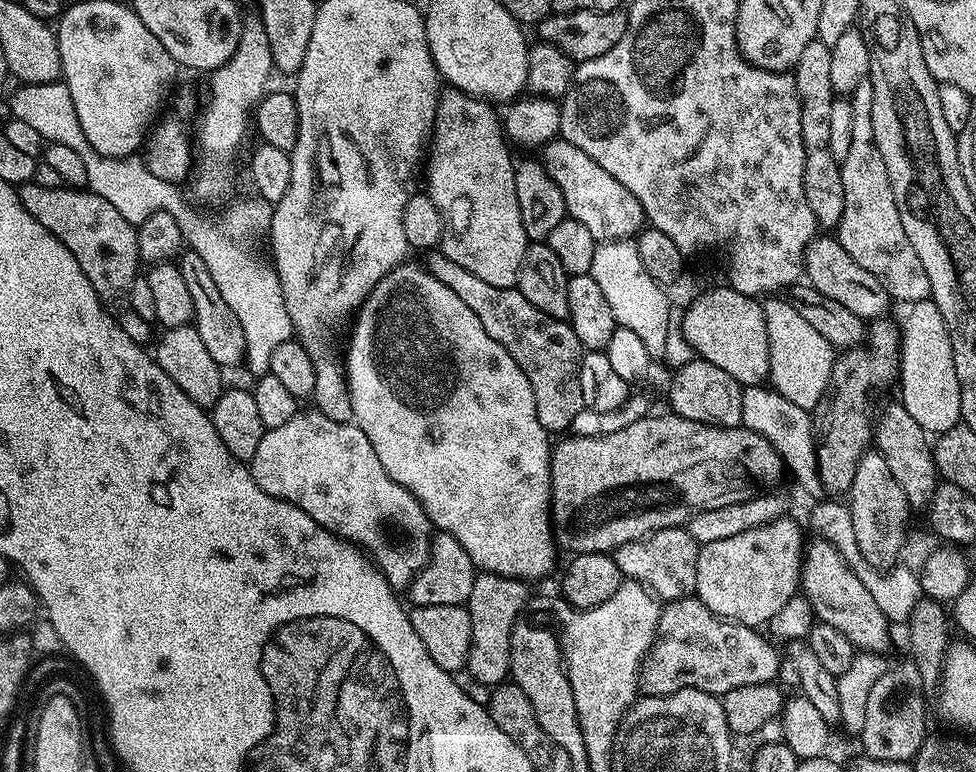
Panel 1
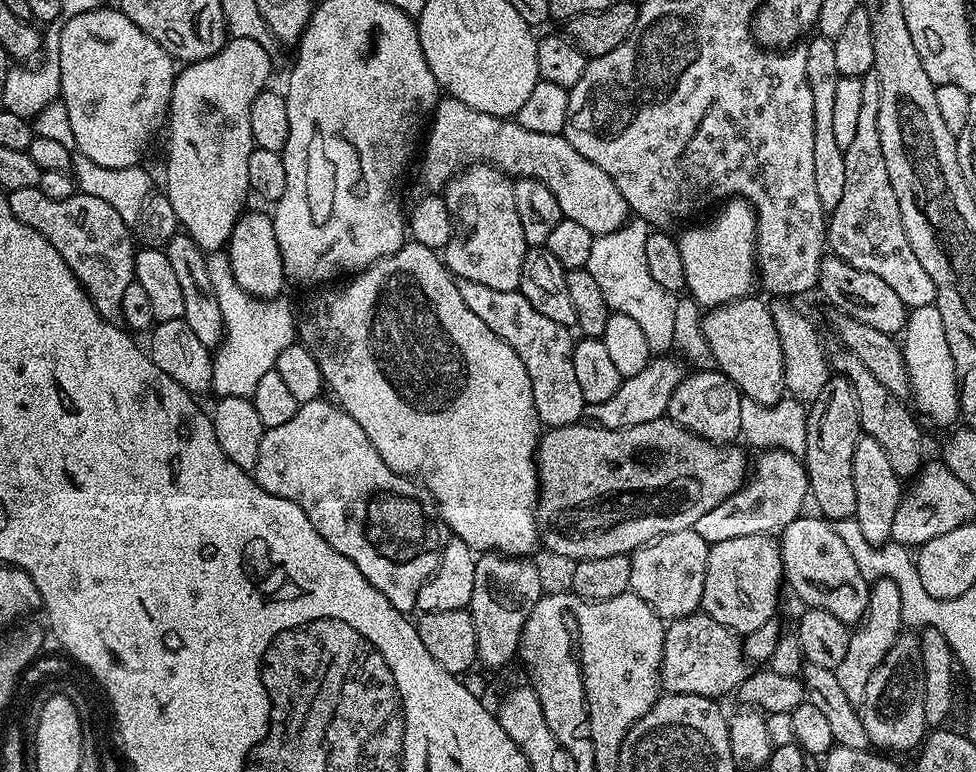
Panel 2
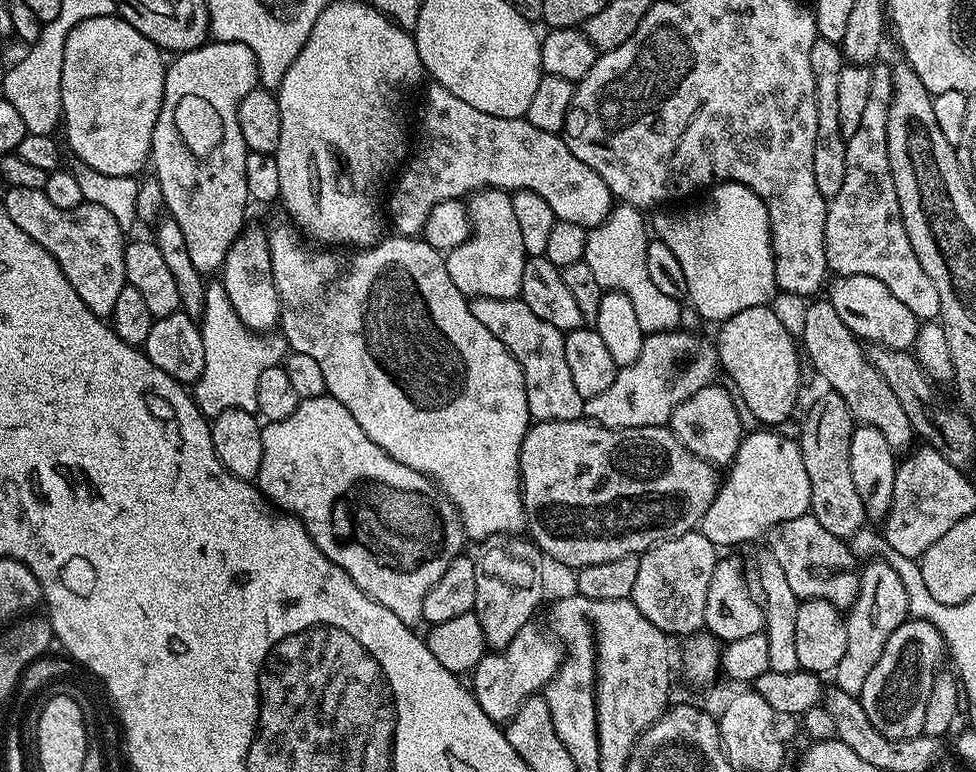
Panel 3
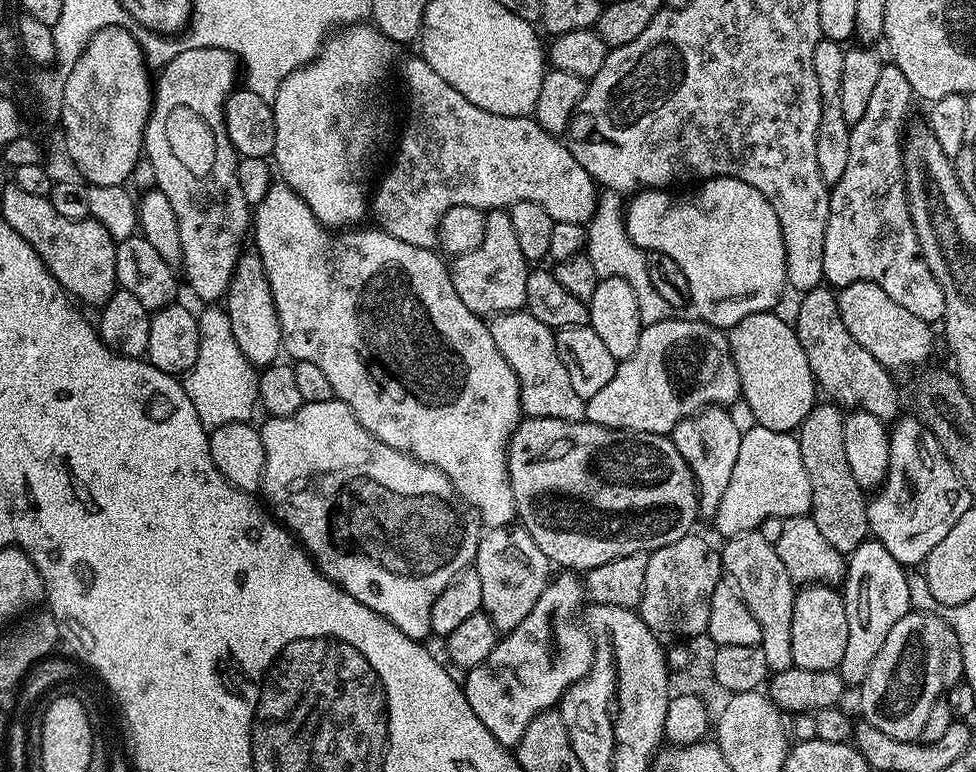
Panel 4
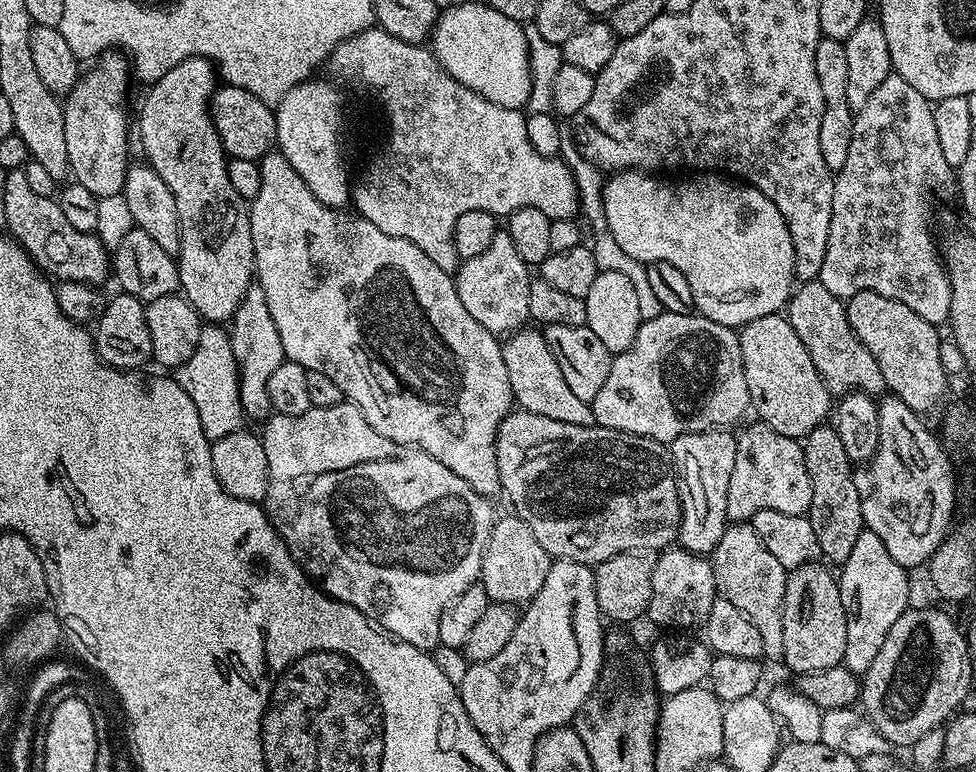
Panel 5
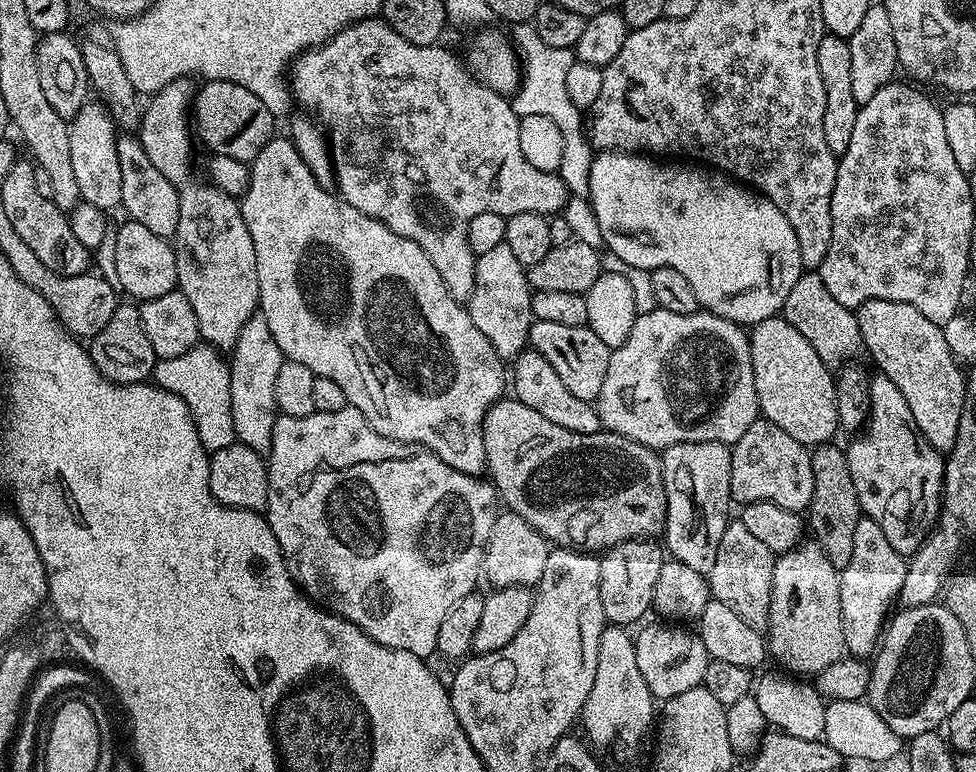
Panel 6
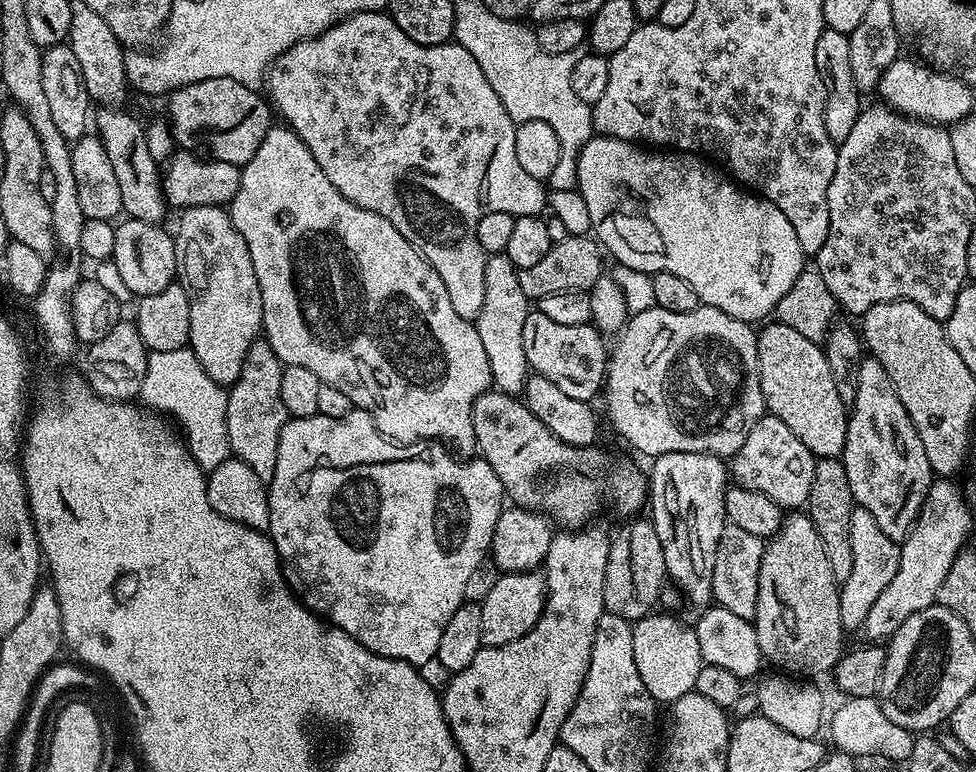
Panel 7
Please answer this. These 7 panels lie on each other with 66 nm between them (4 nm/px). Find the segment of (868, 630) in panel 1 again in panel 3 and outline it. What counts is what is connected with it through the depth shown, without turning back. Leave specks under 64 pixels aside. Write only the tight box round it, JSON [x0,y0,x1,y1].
[770,514,860,610]

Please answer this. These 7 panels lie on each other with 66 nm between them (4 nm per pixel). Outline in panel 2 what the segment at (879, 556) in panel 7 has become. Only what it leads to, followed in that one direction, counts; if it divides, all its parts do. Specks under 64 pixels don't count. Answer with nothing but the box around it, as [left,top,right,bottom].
[834,580,904,705]

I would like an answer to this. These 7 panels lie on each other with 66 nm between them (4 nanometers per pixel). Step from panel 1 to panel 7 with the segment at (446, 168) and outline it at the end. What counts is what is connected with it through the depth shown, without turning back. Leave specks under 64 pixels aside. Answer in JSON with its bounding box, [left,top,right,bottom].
[474,254,530,397]

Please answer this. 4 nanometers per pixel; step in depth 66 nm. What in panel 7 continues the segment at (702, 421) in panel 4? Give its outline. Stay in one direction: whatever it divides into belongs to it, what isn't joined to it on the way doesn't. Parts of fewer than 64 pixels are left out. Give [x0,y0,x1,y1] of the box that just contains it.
[647,452,730,606]

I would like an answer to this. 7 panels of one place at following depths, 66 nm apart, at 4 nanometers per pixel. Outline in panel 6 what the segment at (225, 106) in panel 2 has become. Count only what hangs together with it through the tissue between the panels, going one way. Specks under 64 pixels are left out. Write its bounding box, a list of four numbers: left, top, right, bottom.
[138,78,260,350]

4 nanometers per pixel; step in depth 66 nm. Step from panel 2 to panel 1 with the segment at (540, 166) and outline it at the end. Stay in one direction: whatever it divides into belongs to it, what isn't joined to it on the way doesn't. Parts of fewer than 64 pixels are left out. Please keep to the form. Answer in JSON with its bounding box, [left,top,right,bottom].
[542,138,646,242]

